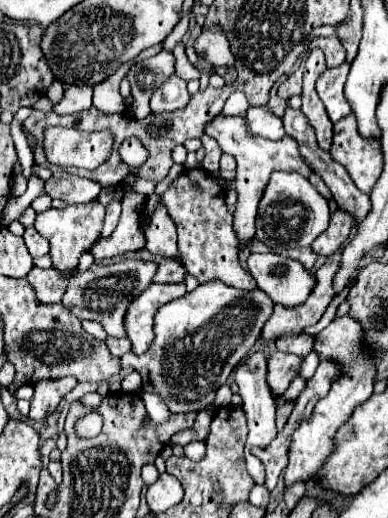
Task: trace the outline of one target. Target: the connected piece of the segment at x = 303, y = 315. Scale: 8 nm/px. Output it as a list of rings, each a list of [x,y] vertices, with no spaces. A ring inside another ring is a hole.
[[[326,261],[318,271],[314,271],[316,285],[304,303],[296,307],[274,305],[274,311],[262,329],[262,343],[274,341],[288,333],[298,335],[304,327],[318,323],[322,313],[334,299],[332,283],[338,269],[340,269],[340,261]]]

